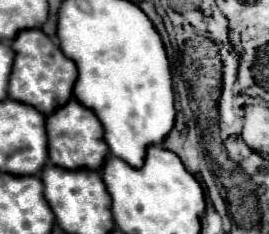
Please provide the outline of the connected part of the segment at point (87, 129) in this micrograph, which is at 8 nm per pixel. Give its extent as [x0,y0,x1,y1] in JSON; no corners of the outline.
[46,100,108,170]

